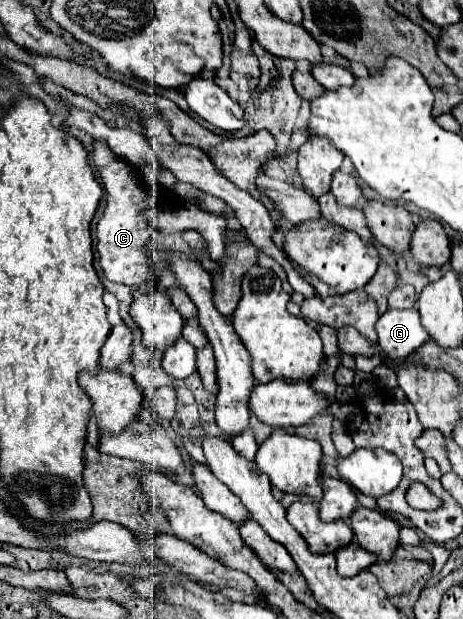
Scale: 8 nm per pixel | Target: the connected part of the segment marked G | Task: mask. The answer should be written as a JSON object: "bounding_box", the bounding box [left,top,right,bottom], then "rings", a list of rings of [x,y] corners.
{"bounding_box":[375,308,429,358],"rings":[[[415,308],[411,310],[387,310],[375,324],[379,336],[379,348],[389,358],[403,358],[427,342],[429,334],[421,326],[421,316]]]}

